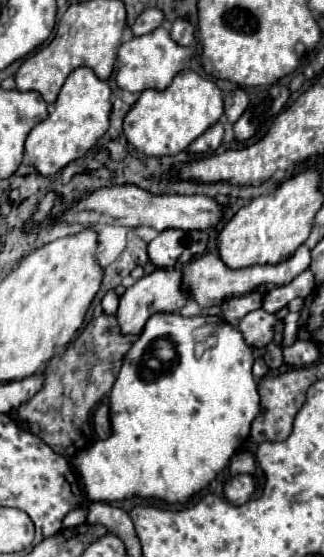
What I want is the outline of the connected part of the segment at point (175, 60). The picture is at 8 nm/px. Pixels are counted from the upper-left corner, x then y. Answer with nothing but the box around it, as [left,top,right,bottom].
[116,27,190,93]

